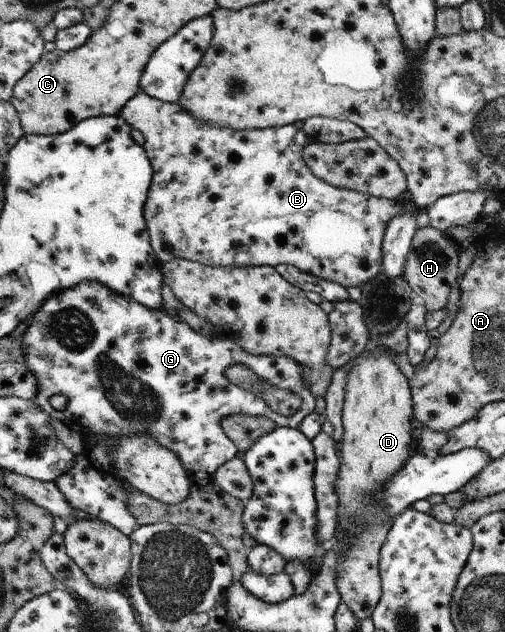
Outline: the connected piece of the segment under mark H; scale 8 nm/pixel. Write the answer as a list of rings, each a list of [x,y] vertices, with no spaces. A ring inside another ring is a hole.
[[[431,226],[417,229],[413,235],[404,275],[412,290],[423,298],[427,312],[445,309],[453,284],[459,276],[459,251],[460,248],[446,238],[442,231]]]

